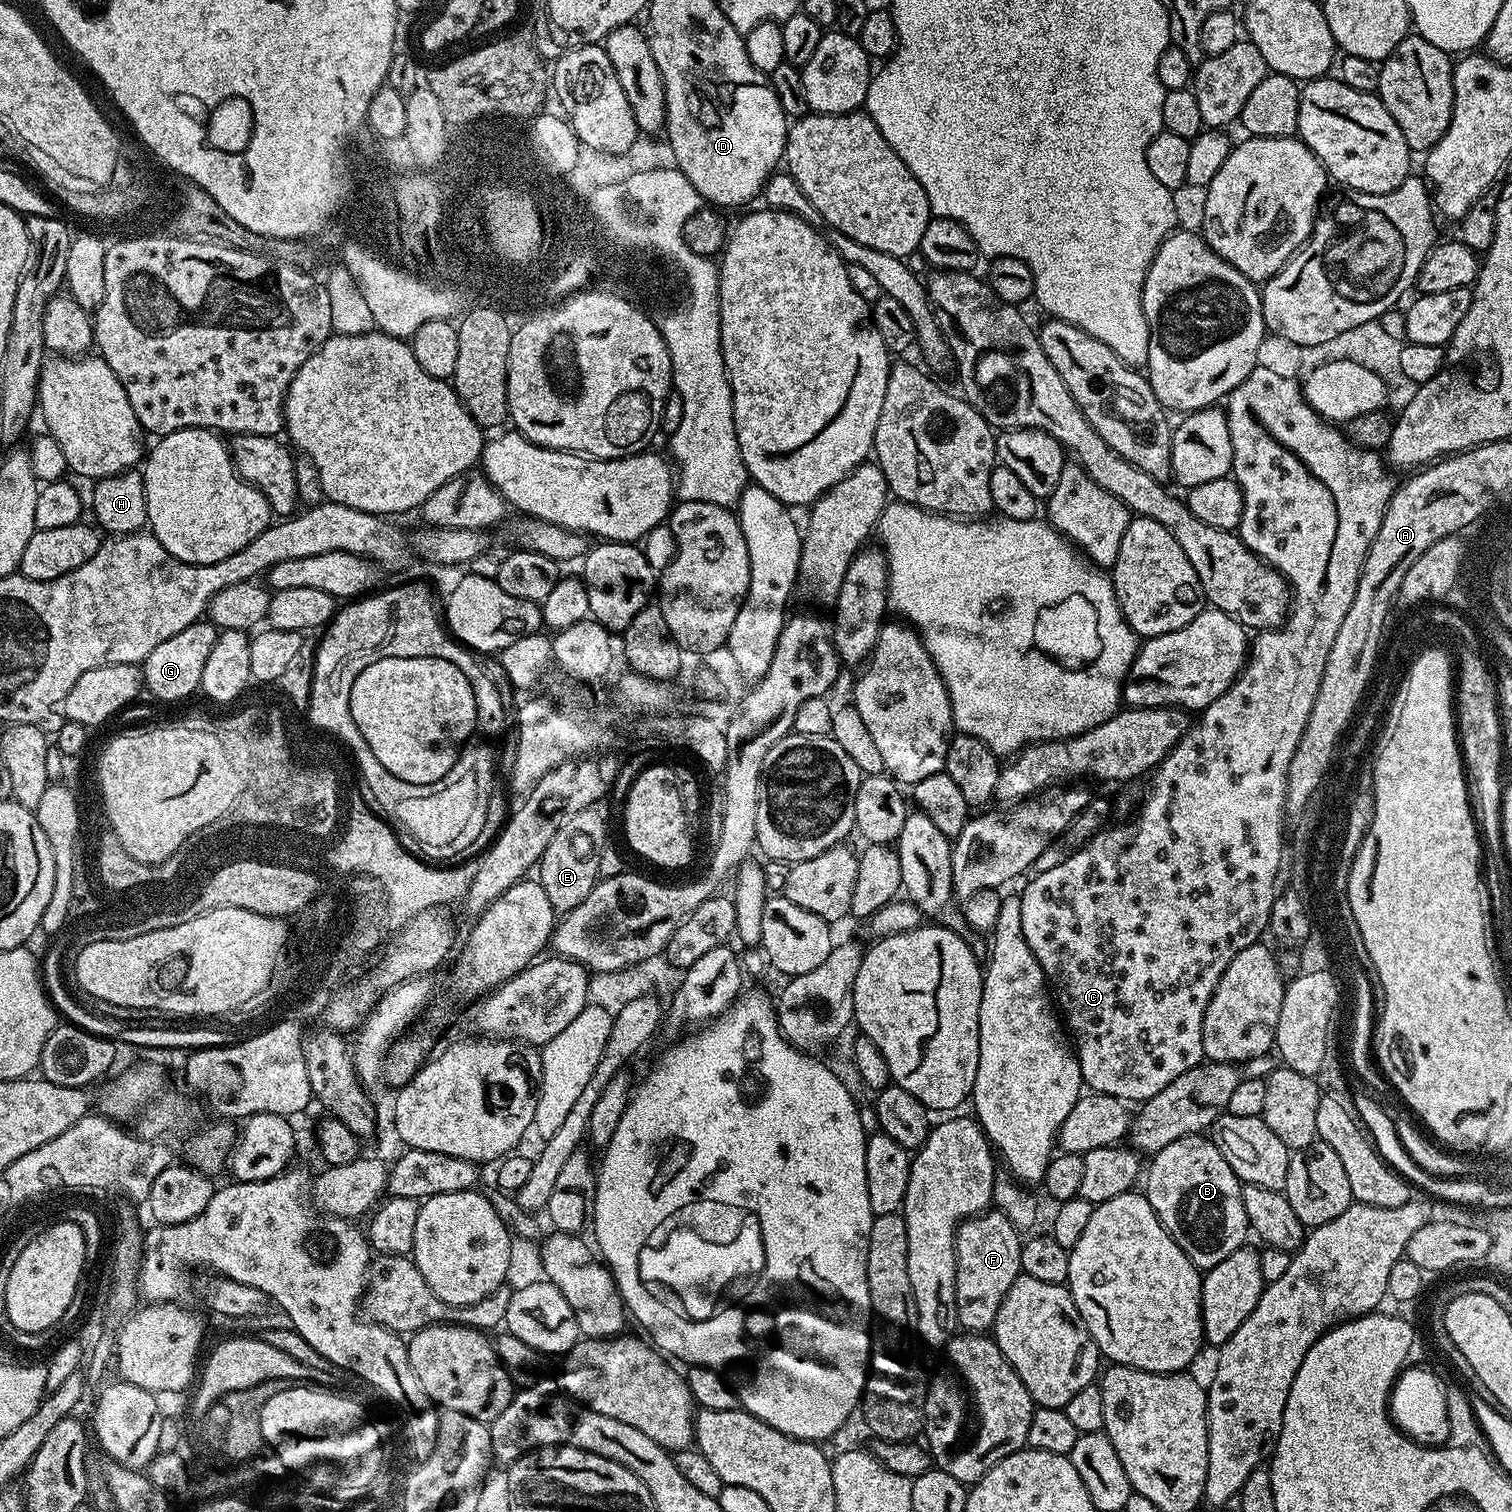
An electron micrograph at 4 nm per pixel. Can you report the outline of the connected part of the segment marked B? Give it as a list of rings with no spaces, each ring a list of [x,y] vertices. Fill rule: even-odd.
[[[1204,1134],[1178,1138],[1178,1142],[1158,1150],[1151,1160],[1142,1191],[1154,1206],[1154,1214],[1197,1268],[1218,1266],[1222,1258],[1245,1243],[1244,1235],[1250,1232],[1242,1206],[1241,1180],[1230,1170],[1216,1143]]]

